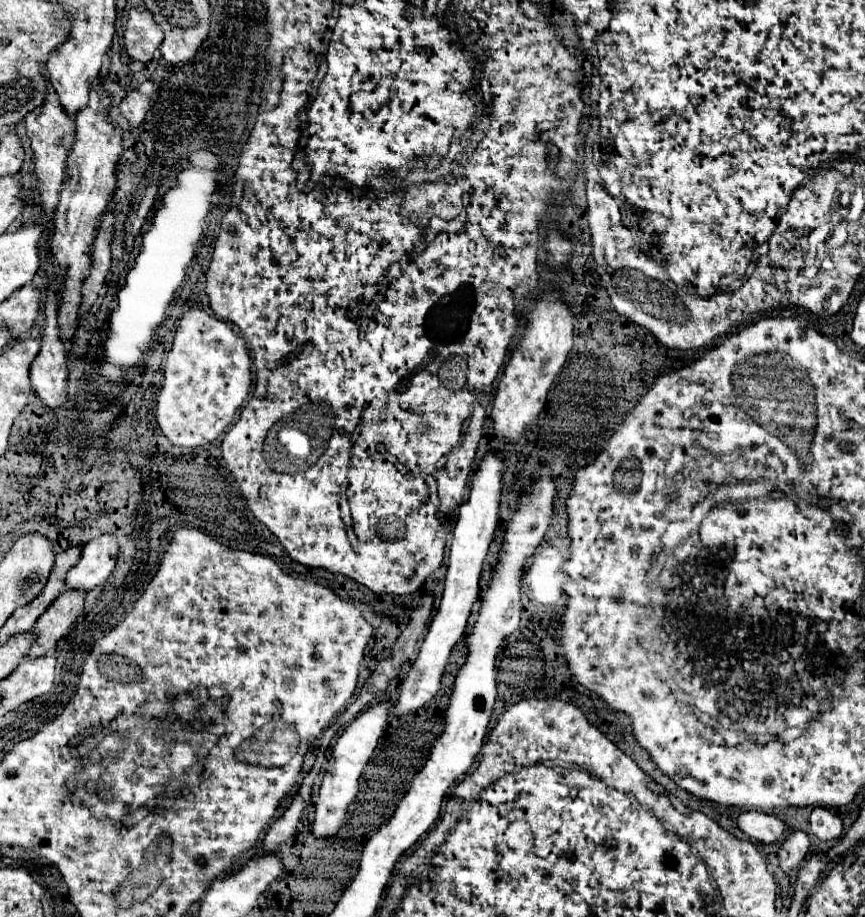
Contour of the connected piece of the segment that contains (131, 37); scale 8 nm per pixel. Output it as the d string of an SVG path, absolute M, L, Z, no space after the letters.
M129 20L127 22L125 50L133 60L149 62L161 42L163 42L161 28L153 20Z

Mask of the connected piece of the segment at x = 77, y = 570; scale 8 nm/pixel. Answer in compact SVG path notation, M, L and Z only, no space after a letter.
M109 534L83 544L79 562L67 572L65 588L89 592L95 586L105 584L105 580L111 576L111 570L115 568L117 552L119 544Z

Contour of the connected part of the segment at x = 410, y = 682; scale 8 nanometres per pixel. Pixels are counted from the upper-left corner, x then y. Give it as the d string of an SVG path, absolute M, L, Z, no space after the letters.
M487 454L483 462L479 464L479 470L473 478L471 494L469 500L461 504L459 516L455 522L455 532L453 532L453 544L449 552L449 566L447 566L447 576L445 576L445 590L443 598L439 604L437 614L431 620L429 632L421 644L421 652L417 660L411 664L411 670L407 678L401 684L399 700L393 708L393 716L401 718L411 712L417 712L423 708L427 702L431 702L439 688L441 688L441 678L445 672L445 664L457 646L457 642L465 634L467 620L471 616L471 608L479 596L479 576L481 576L481 566L487 556L489 544L493 540L493 534L499 524L499 494L501 494L501 474L503 474L503 460L499 454Z

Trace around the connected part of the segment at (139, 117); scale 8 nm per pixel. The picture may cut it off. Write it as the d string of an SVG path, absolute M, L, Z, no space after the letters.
M131 90L119 104L119 112L129 120L131 126L139 126L149 110L149 98L137 90Z

